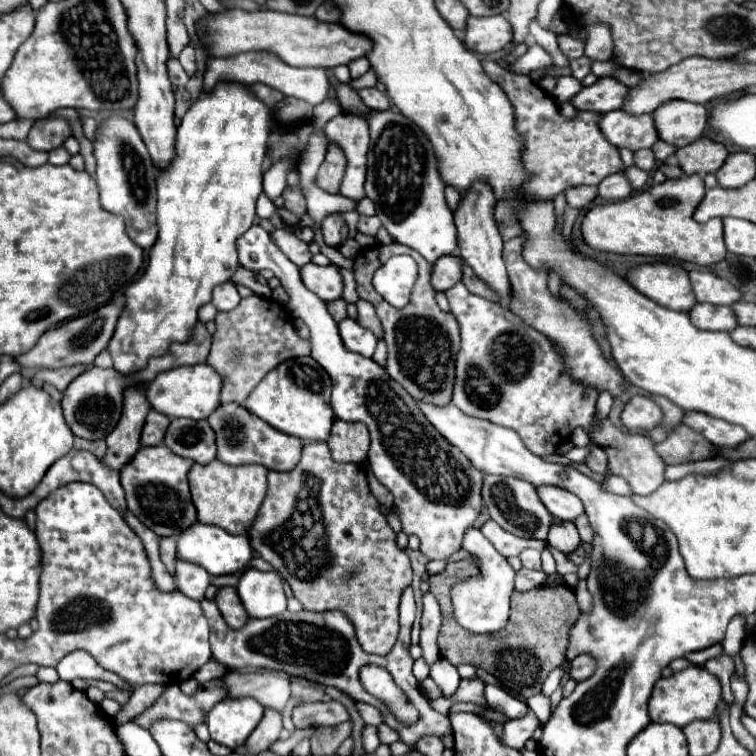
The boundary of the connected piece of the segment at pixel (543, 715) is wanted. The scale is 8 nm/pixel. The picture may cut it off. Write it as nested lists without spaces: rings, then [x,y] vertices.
[[[539,693],[527,699],[526,704],[535,712],[542,725],[548,722],[548,719],[552,714],[551,701],[549,697]]]

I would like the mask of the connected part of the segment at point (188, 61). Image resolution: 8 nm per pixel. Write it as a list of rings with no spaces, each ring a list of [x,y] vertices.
[[[191,45],[182,50],[179,61],[188,76],[192,76],[197,71],[195,49]]]

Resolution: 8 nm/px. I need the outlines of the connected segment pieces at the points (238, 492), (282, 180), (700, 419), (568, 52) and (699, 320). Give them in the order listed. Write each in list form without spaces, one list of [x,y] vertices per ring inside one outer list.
[[[214,459],[208,465],[194,463],[188,479],[190,479],[190,493],[194,507],[198,511],[198,521],[208,525],[218,525],[230,533],[246,535],[248,527],[256,519],[256,513],[266,495],[266,467],[260,465],[226,465]]]
[[[276,163],[270,167],[270,171],[264,175],[264,193],[268,195],[270,201],[276,201],[282,191],[286,189],[286,175],[288,175],[288,165],[284,163]]]
[[[684,411],[682,423],[692,427],[696,433],[704,435],[712,445],[718,445],[718,447],[736,447],[750,437],[740,425],[726,423],[722,419],[706,415],[702,411],[698,411],[698,413],[696,411]]]
[[[560,35],[558,37],[558,45],[562,49],[562,53],[572,61],[572,59],[578,59],[584,55],[584,43],[578,41],[576,37],[570,37],[570,35]]]
[[[696,303],[688,315],[690,321],[704,331],[732,331],[732,327],[738,325],[732,307]]]

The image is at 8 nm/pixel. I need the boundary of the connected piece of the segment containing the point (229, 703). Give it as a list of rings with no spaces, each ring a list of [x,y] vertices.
[[[222,699],[208,715],[210,737],[220,745],[236,749],[248,739],[262,717],[264,707],[256,699]]]

